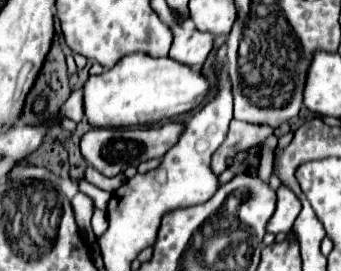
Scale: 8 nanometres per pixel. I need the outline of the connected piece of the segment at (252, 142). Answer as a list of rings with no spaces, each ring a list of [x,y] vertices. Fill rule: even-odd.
[[[232,120],[224,144],[212,156],[212,170],[216,174],[222,174],[228,168],[228,158],[234,158],[238,152],[244,152],[264,142],[264,138],[270,136],[272,132],[274,130],[270,126],[254,126],[240,120]]]

